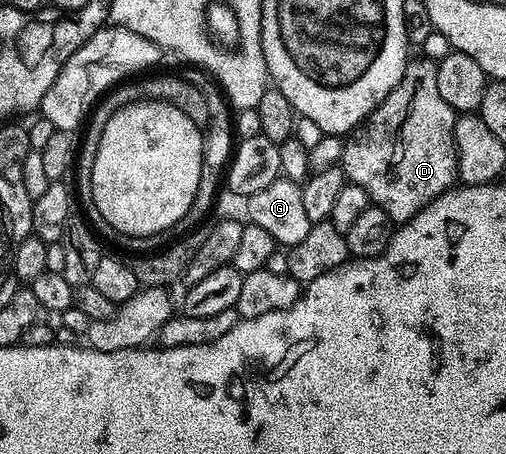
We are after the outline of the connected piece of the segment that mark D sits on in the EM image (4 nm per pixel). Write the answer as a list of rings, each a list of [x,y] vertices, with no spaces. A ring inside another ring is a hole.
[[[409,59],[402,74],[402,82],[398,82],[398,86],[394,86],[394,90],[386,94],[383,102],[357,128],[347,133],[339,162],[345,177],[351,183],[362,186],[369,201],[375,207],[386,210],[386,214],[390,214],[392,223],[396,226],[417,216],[427,204],[447,192],[458,180],[454,142],[454,126],[458,114],[450,106],[446,106],[442,93],[438,91],[437,61],[419,59]]]

